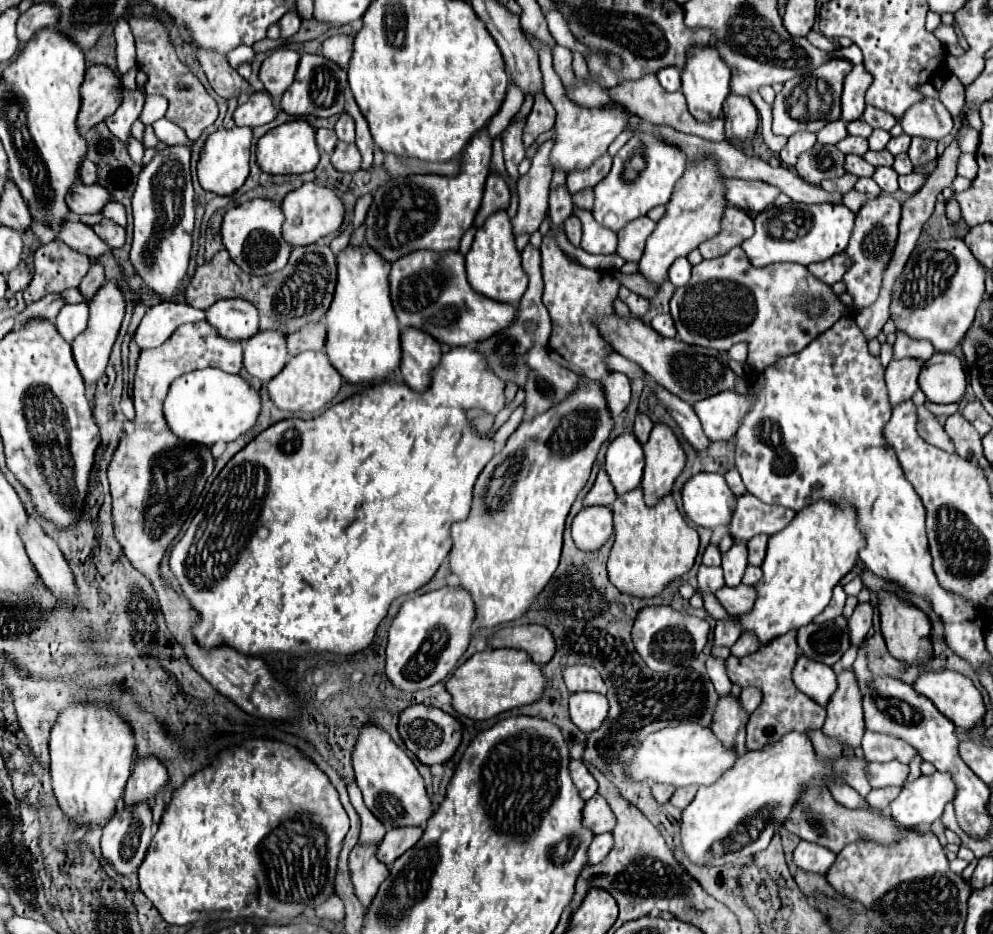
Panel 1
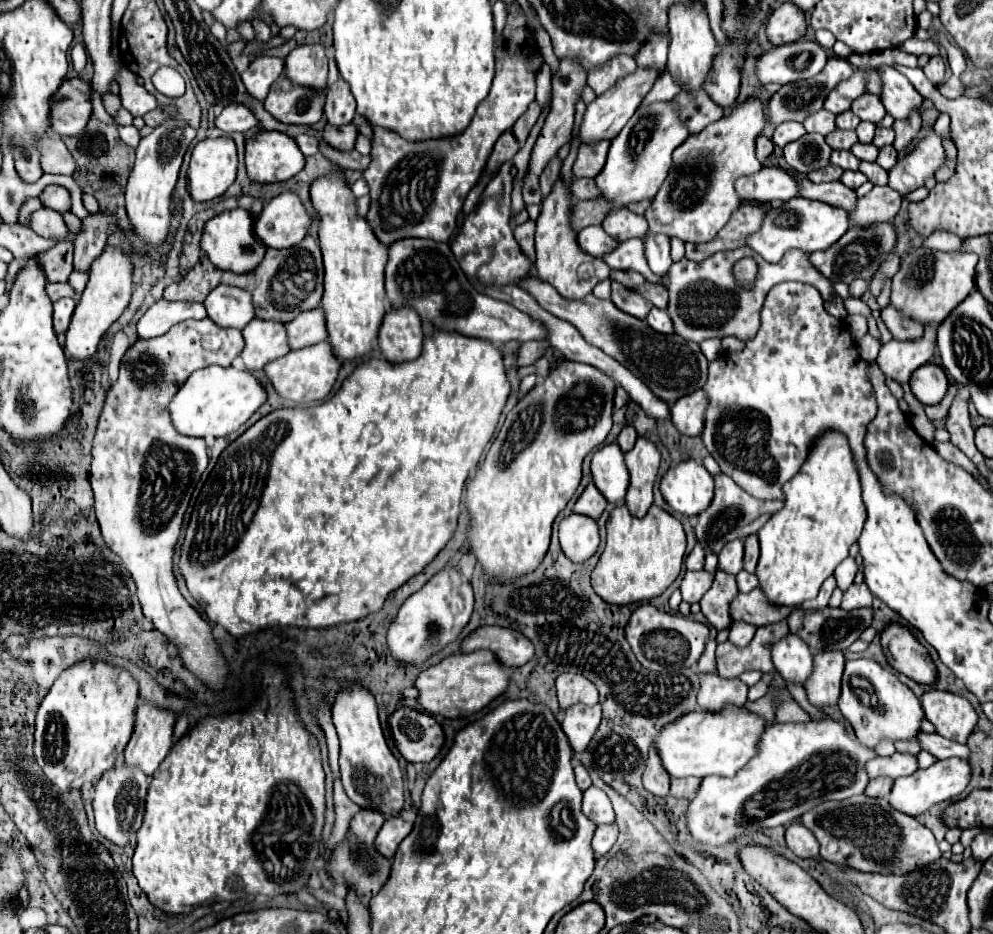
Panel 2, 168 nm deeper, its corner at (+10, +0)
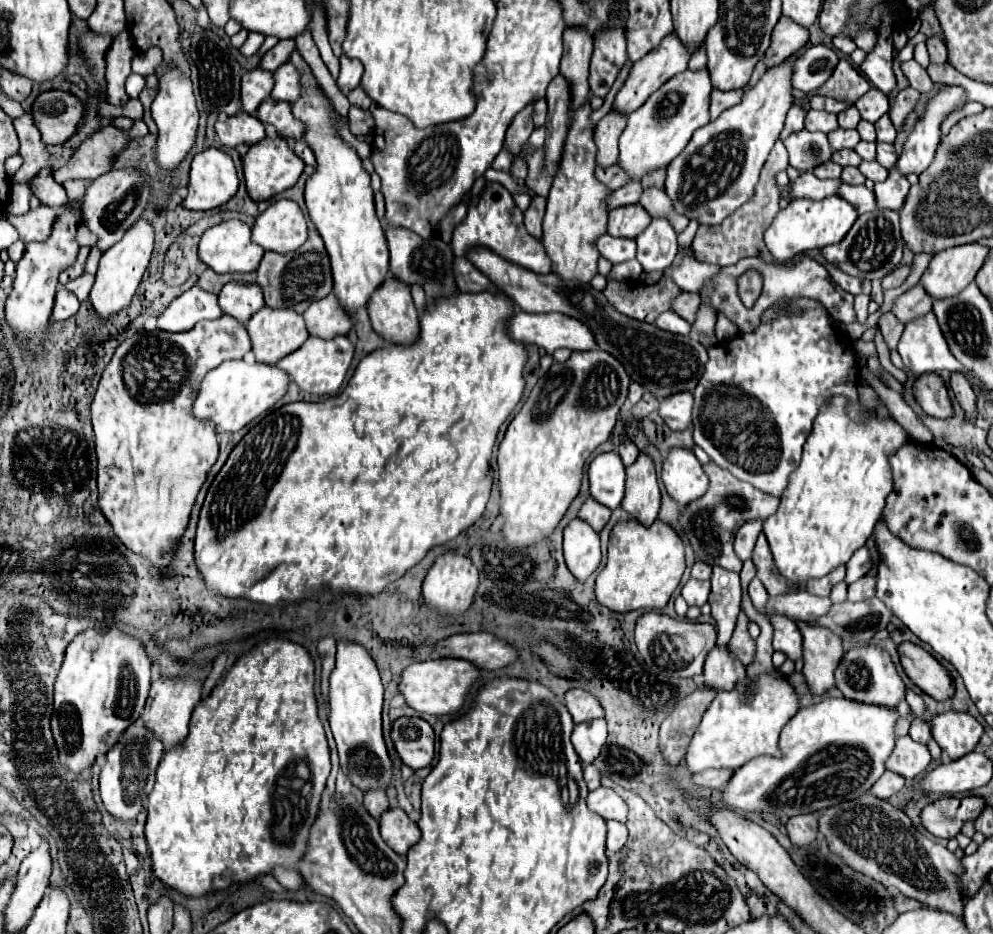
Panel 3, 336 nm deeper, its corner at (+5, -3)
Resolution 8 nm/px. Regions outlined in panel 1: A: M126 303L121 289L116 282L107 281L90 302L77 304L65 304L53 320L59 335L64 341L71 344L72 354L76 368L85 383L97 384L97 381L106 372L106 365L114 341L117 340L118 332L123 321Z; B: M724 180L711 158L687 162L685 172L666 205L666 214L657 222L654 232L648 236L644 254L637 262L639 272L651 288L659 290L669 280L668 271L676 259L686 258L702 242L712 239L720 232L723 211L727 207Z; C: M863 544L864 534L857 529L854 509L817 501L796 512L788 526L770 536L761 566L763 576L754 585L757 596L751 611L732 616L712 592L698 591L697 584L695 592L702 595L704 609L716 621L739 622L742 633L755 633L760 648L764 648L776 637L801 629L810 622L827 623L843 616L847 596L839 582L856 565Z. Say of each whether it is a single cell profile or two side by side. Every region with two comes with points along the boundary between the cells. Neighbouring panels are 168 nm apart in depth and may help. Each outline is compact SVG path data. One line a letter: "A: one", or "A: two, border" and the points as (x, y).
A: two, border (87, 302), (88, 316), (86, 326), (71, 343)
B: one
C: two, border (838, 584), (833, 588), (829, 602), (813, 621)

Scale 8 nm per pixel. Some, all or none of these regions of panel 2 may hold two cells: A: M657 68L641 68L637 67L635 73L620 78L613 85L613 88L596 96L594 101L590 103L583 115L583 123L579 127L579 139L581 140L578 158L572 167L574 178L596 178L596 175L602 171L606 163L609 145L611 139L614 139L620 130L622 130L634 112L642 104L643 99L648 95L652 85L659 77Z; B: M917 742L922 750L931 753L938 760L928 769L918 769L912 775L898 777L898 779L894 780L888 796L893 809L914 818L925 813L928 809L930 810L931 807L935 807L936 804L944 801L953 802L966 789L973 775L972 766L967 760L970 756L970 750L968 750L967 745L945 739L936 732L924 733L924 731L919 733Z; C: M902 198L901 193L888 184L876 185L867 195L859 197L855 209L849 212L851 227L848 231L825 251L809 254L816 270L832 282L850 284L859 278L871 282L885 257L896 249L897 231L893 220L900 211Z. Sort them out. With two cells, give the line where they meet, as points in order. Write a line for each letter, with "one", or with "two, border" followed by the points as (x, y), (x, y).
A: two, border (610, 140), (601, 139), (598, 142), (582, 144)
B: two, border (938, 760), (954, 756), (966, 760)
C: two, border (892, 221), (886, 220), (880, 223), (870, 223), (865, 227), (851, 224)

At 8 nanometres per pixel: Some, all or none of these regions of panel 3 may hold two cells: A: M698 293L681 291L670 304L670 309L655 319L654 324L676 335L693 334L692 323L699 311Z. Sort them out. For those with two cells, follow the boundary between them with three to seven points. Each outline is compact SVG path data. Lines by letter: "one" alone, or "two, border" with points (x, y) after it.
A: two, border (669, 309), (672, 309), (691, 324)

